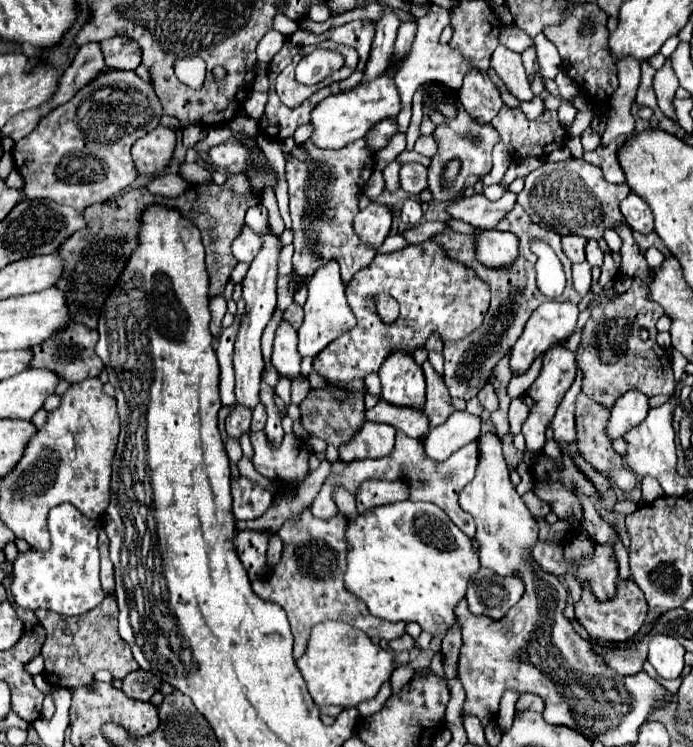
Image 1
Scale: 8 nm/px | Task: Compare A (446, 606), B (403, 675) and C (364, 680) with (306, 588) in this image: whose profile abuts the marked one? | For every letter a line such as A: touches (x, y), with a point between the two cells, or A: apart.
A: touches (352, 592)
B: apart
C: touches (331, 620)

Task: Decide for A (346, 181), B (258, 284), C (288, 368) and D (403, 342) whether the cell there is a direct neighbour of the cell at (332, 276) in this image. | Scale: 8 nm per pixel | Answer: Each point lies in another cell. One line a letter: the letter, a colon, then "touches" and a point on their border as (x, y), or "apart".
A: touches (324, 264)
B: apart
C: touches (297, 344)
D: touches (345, 331)

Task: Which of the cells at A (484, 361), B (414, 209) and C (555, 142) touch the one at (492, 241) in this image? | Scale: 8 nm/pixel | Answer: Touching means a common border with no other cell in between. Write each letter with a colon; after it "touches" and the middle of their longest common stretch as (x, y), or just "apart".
A: touches (493, 267)
B: apart
C: apart

